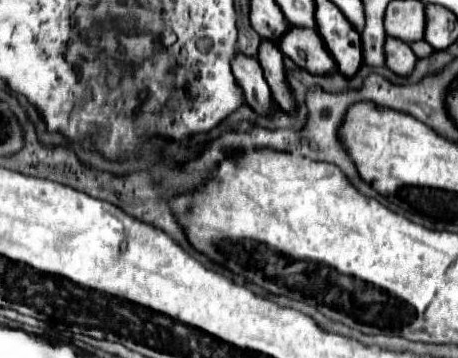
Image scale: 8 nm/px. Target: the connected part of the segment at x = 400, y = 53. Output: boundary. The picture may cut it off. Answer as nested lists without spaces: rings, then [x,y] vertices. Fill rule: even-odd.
[[[387,37],[387,67],[397,75],[411,75],[417,65],[417,55],[407,43]]]

